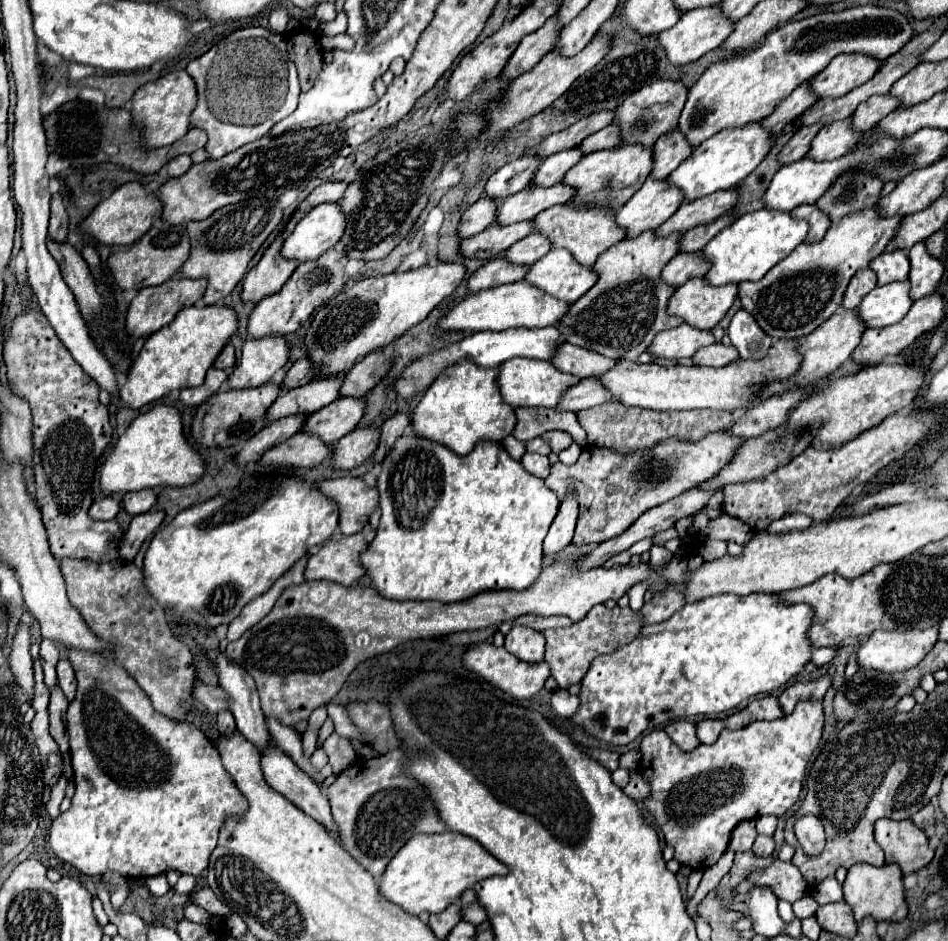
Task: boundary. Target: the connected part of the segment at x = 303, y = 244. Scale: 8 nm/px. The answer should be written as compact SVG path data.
M339 204L315 206L293 230L283 244L283 256L305 262L319 258L325 250L335 246L343 236L347 216L339 210Z

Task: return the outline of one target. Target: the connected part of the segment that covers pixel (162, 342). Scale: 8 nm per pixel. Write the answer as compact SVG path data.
M211 304L211 306L187 306L183 308L171 322L171 326L165 326L161 330L157 330L155 334L151 334L147 338L147 342L143 344L143 350L139 352L137 360L133 362L125 384L121 386L121 400L129 406L129 408L143 408L147 404L151 404L153 400L163 398L165 394L169 394L175 388L189 388L189 386L201 386L205 380L207 370L213 366L215 358L219 356L219 352L223 350L223 346L229 342L229 338L237 332L237 312L227 306L227 304Z

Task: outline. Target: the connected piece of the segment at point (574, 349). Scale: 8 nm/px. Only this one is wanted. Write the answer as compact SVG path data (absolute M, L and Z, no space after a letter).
M563 344L563 346L559 346L559 350L551 362L561 372L569 372L579 378L589 378L589 376L605 374L607 370L611 370L611 366L615 366L617 360L603 358L601 354L583 350L573 344Z

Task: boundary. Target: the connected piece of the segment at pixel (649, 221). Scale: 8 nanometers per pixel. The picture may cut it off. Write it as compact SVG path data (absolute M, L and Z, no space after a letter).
M647 178L633 198L617 210L617 222L627 230L627 238L635 238L645 230L655 230L667 222L683 204L683 194L667 186L667 178Z

